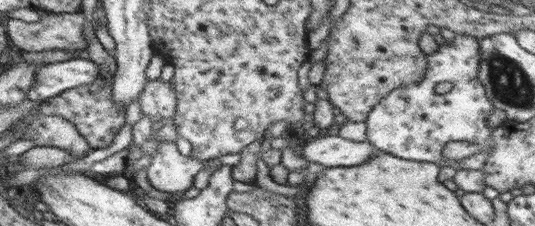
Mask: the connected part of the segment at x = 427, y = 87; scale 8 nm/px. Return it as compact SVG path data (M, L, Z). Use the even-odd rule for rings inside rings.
M456 34L454 40L446 42L445 46L438 46L438 49L427 58L427 70L424 79L395 89L385 96L365 118L367 126L367 140L376 150L396 156L406 161L433 162L438 166L451 166L456 170L467 168L468 170L483 170L494 141L491 140L493 129L488 126L487 118L495 106L488 100L486 89L478 79L480 74L480 42L476 38L466 34ZM450 82L454 85L448 92L436 92L438 84ZM450 142L467 142L471 147L470 156L460 161L452 161L444 158L444 146Z

